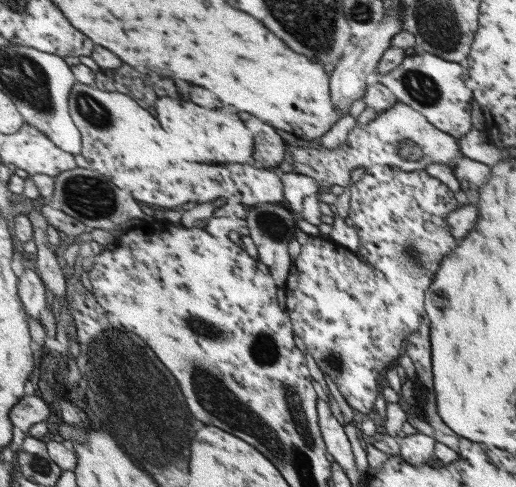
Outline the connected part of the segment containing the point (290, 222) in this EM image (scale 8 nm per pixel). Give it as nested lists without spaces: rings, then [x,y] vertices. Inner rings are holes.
[[[260,203],[254,205],[254,209],[249,211],[246,219],[250,223],[250,236],[258,243],[260,260],[270,268],[274,268],[274,278],[278,280],[278,286],[286,286],[288,276],[294,266],[294,260],[290,254],[290,244],[296,238],[296,230],[298,230],[296,216],[283,204]]]

